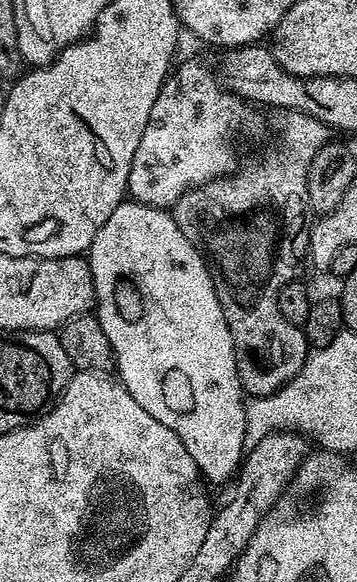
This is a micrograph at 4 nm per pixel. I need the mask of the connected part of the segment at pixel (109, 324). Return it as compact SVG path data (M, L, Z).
M125 199L118 205L112 215L105 221L104 226L97 231L93 243L87 252L88 265L91 271L91 278L94 281L95 293L95 316L105 331L105 336L112 345L114 368L117 370L118 380L165 427L169 427L181 439L185 445L185 451L193 455L193 463L197 463L200 474L208 482L215 485L223 485L227 480L238 474L239 466L243 464L245 456L245 444L247 442L247 406L245 404L245 394L243 391L243 380L237 371L237 359L235 358L235 348L233 347L233 335L229 335L229 327L225 323L225 315L221 311L221 303L217 299L215 284L211 278L211 270L207 267L207 260L185 235L181 235L181 227L177 227L174 216L166 209L157 209L152 205L142 205L139 201Z

